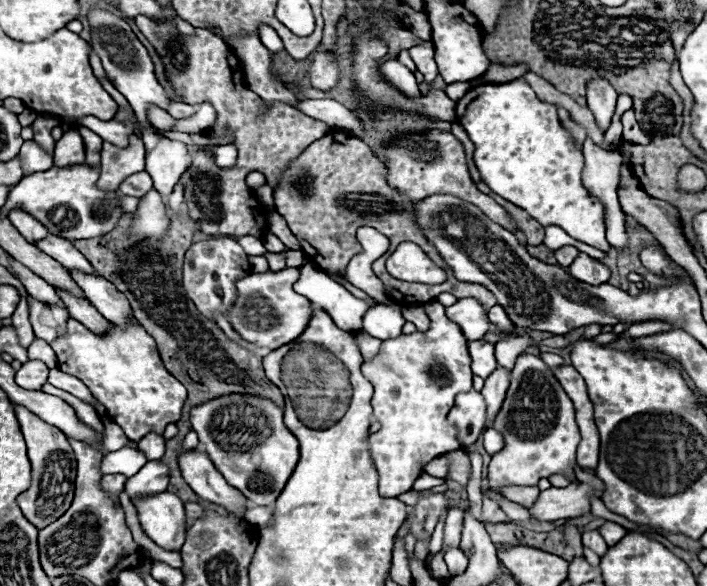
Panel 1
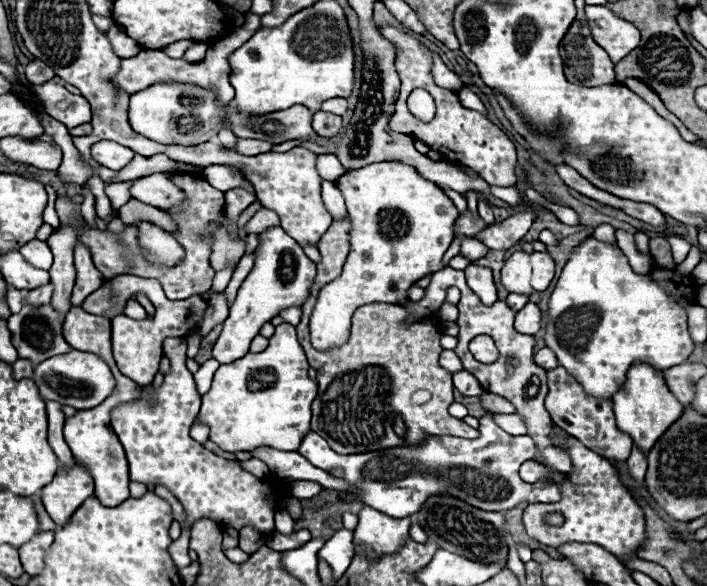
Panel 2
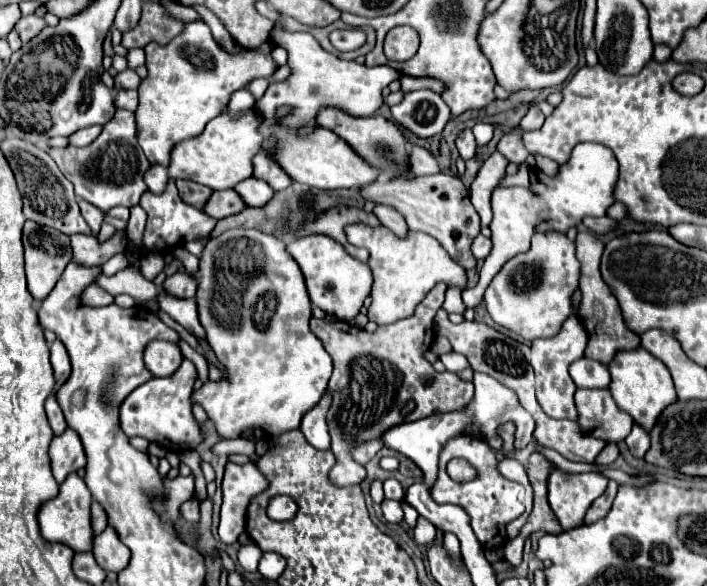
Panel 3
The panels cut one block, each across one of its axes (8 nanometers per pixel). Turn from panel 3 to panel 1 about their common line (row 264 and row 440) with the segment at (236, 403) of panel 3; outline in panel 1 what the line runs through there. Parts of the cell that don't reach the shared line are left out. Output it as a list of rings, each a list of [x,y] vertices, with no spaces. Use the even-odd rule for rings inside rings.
[[[252,394],[220,396],[192,408],[190,422],[226,482],[256,506],[274,506],[300,458],[298,440],[286,428],[280,406]]]

